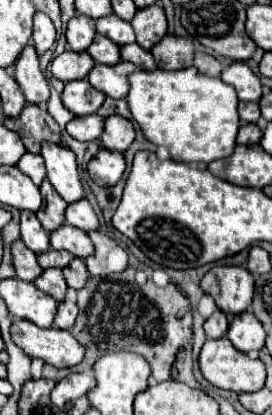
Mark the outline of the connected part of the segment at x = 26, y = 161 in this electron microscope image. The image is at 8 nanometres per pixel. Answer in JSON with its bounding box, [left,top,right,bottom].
[17,152,45,184]

